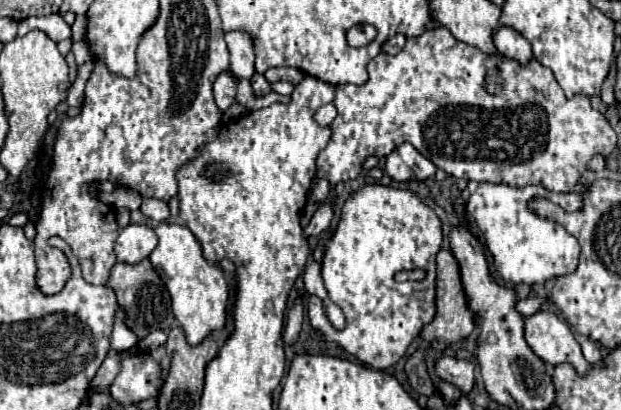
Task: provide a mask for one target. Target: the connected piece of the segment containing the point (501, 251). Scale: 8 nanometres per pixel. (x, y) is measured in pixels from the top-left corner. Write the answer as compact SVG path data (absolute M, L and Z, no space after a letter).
M479 183L477 191L467 201L467 211L475 219L479 231L485 237L485 243L493 255L497 273L517 285L517 283L545 283L547 279L567 275L575 271L579 259L579 243L571 237L561 225L551 219L543 219L541 215L533 213L529 203L533 199L547 199L565 211L581 209L581 195L579 193L551 193L541 185L529 187L509 187L509 185L495 185L495 183Z

